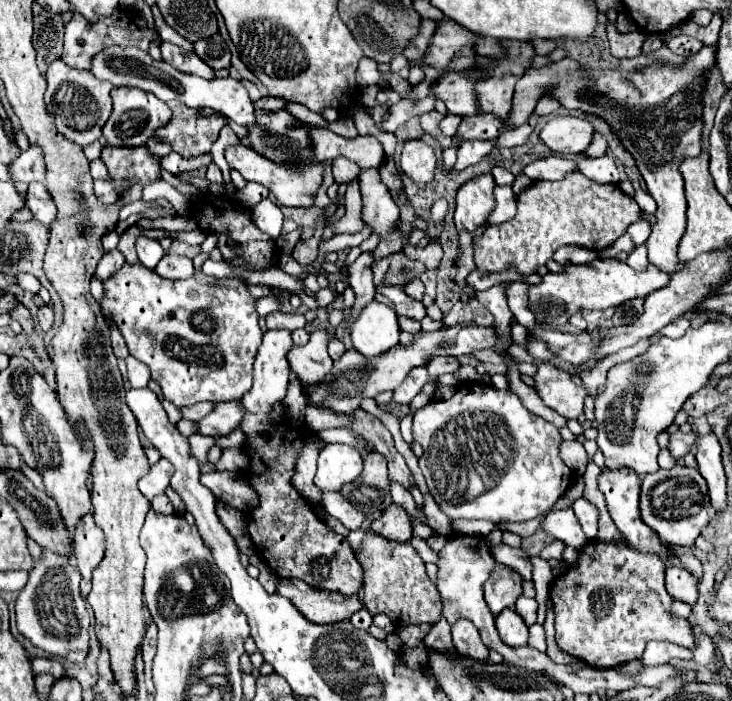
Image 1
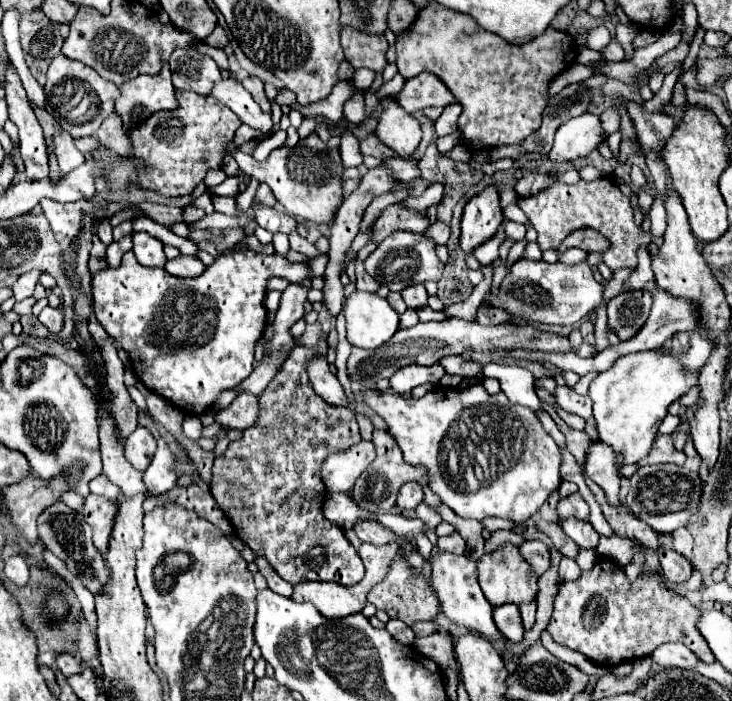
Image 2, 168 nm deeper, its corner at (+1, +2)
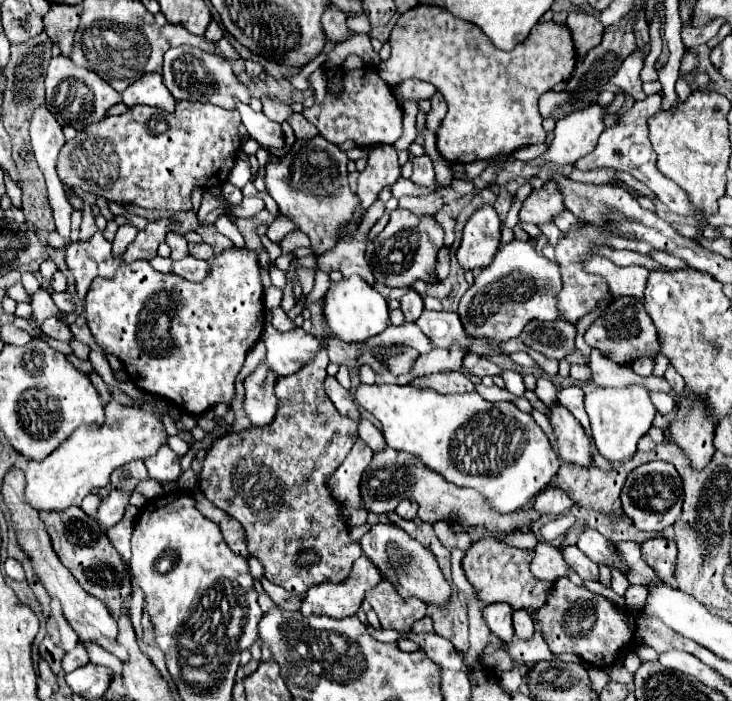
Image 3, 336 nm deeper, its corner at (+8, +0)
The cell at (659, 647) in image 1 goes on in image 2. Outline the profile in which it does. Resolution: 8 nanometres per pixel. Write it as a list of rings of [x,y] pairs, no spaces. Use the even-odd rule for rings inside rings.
[[[661,644],[651,658],[661,666],[675,666],[675,668],[687,668],[693,670],[699,664],[699,658],[685,646],[685,644]]]

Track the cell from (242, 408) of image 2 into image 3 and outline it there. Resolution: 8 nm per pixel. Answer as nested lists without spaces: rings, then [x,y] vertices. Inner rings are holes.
[[[264,362],[244,380],[244,414],[252,422],[252,426],[264,426],[272,422],[276,412],[276,396],[274,396],[276,376],[268,374]]]

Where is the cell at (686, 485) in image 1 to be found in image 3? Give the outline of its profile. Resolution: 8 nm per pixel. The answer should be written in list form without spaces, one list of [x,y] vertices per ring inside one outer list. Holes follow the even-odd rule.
[[[648,462],[632,470],[626,478],[626,484],[620,494],[622,510],[632,520],[632,524],[638,530],[644,532],[662,532],[666,526],[672,526],[680,512],[684,502],[684,488],[682,480],[676,472],[676,468],[668,462]]]

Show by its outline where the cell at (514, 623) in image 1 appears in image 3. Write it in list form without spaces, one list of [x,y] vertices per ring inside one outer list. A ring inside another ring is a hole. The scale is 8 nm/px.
[[[490,604],[482,610],[482,614],[492,634],[496,634],[504,642],[510,642],[514,638],[512,608],[508,604]]]

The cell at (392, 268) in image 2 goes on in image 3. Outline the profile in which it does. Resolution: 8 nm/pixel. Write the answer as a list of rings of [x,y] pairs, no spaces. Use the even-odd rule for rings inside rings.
[[[396,208],[390,214],[390,222],[386,228],[378,234],[374,242],[366,248],[366,260],[372,266],[372,274],[376,276],[376,282],[382,282],[388,288],[410,288],[416,280],[422,280],[426,284],[434,284],[438,280],[436,276],[436,264],[438,264],[438,250],[442,248],[444,232],[432,218],[416,218],[414,214],[408,214],[408,210]]]

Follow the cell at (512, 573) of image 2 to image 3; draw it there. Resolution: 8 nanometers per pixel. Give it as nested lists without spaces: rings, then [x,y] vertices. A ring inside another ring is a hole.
[[[482,538],[468,548],[468,552],[462,560],[462,568],[464,568],[470,584],[476,588],[478,598],[484,604],[506,602],[514,610],[520,610],[520,608],[538,610],[546,602],[552,584],[550,582],[536,582],[536,578],[532,578],[530,568],[528,568],[530,560],[532,560],[532,550],[510,548],[494,538]]]

